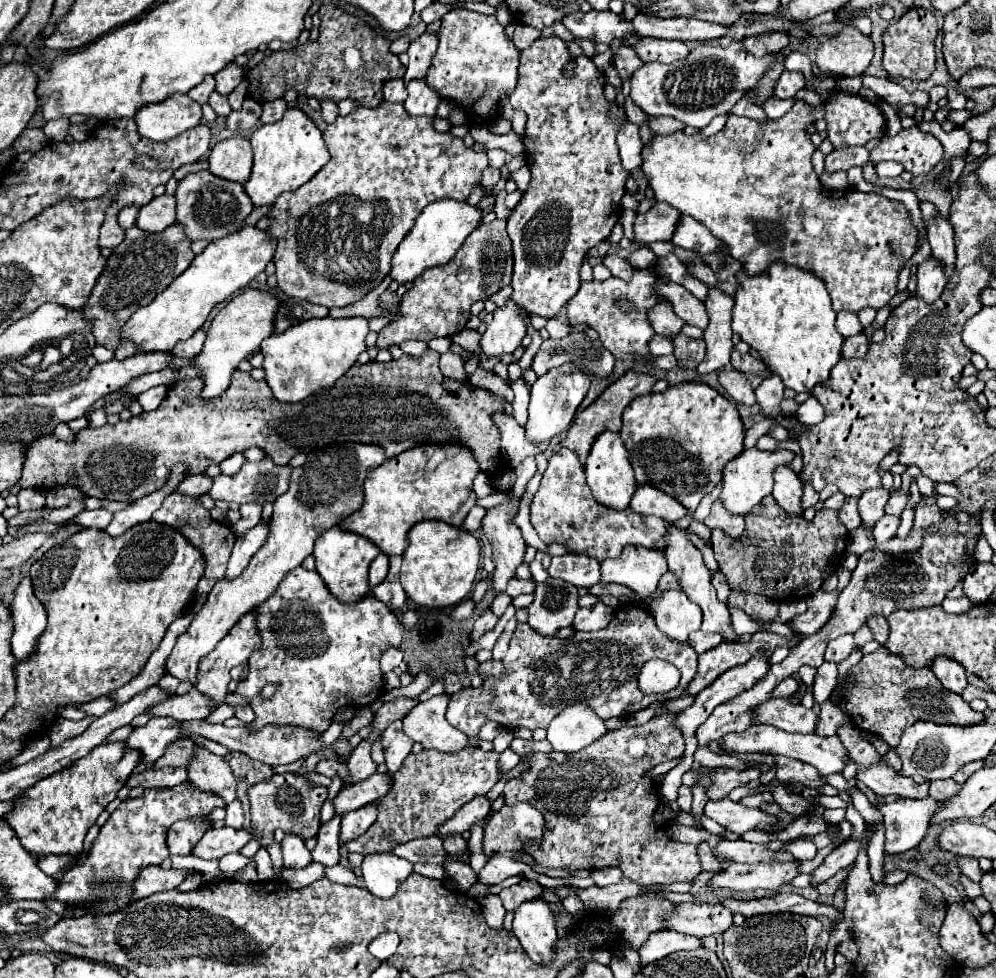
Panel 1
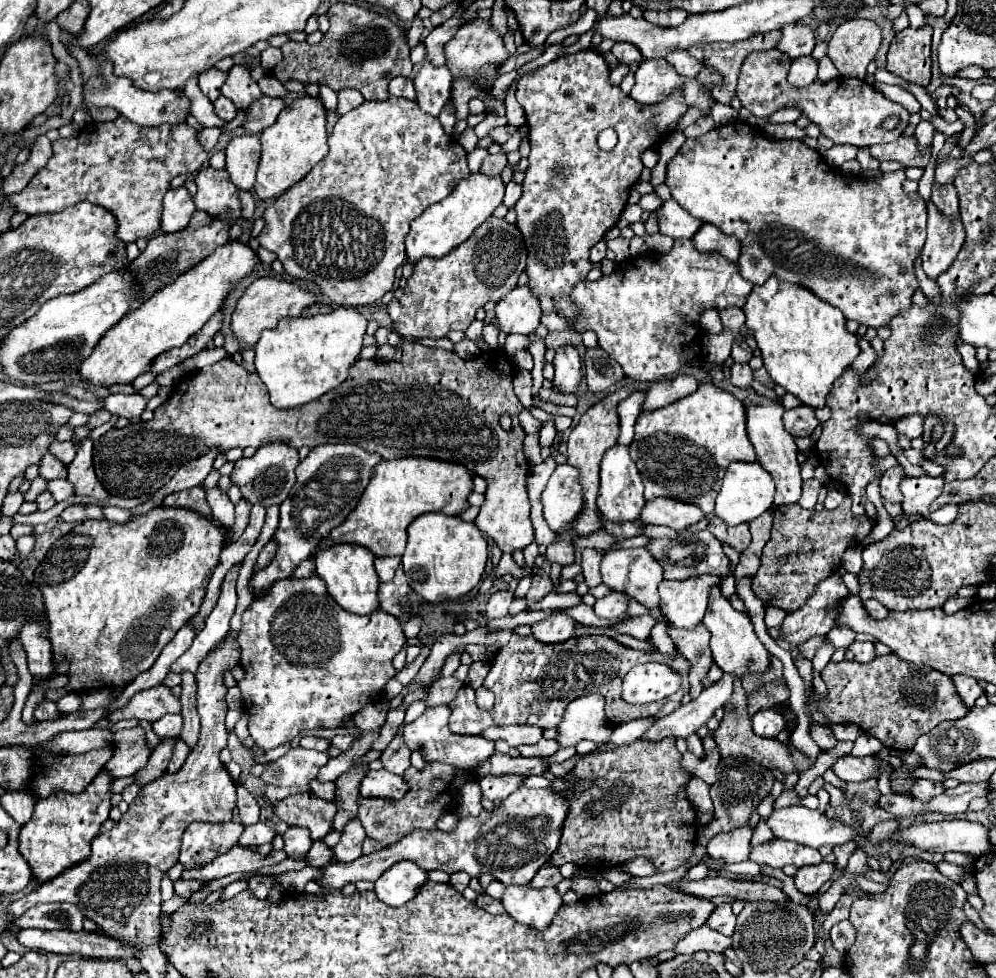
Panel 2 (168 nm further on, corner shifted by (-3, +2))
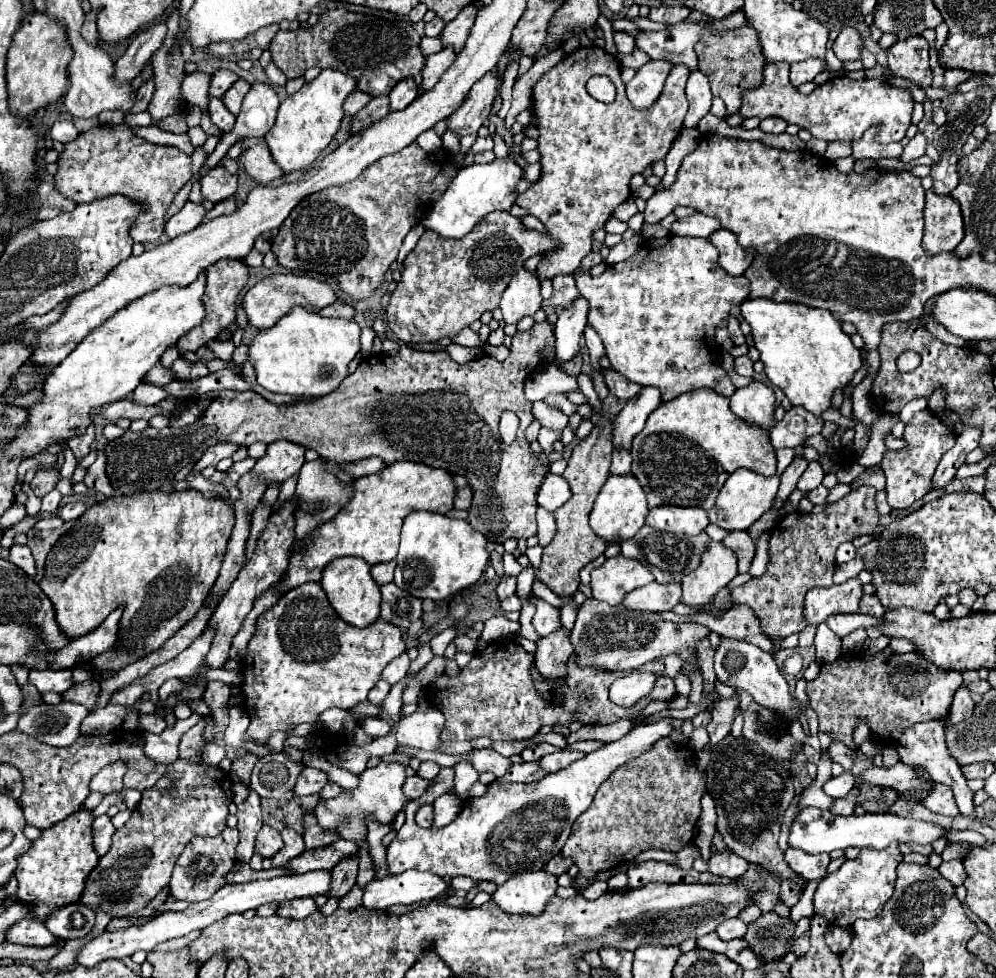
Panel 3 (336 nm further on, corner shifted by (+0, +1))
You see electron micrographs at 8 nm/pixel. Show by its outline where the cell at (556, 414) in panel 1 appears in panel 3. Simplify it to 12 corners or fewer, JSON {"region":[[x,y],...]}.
{"region":[[579,296],[555,322],[563,364],[579,352],[589,302]]}

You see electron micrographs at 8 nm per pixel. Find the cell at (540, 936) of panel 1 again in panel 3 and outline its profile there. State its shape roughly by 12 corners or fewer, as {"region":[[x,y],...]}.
{"region":[[543,868],[497,886],[493,900],[509,914],[541,914],[557,890]]}

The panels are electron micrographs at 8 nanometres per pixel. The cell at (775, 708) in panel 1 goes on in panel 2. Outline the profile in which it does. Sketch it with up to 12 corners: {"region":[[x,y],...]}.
{"region":[[810,725],[810,737],[820,749],[836,745],[832,729]]}

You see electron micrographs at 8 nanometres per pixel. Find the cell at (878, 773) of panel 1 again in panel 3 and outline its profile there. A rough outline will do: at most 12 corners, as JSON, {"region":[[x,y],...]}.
{"region":[[934,782],[925,806],[941,816],[959,816],[950,787]]}

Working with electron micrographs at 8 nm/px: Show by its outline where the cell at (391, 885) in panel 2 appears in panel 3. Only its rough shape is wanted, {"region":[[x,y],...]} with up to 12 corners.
{"region":[[407,870],[365,888],[363,906],[387,910],[437,898],[449,884]]}

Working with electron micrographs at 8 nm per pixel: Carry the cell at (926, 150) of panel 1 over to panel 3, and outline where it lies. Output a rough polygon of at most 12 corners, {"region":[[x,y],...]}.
{"region":[[869,134],[853,142],[855,160],[899,158],[899,142],[879,144]]}

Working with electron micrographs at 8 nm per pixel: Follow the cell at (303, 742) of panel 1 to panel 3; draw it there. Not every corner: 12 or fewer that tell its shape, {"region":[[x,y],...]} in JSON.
{"region":[[141,714],[139,730],[161,734],[167,722],[161,714]]}

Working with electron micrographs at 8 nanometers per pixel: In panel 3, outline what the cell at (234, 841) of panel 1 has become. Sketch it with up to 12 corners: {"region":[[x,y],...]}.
{"region":[[271,826],[257,834],[255,852],[273,858],[283,848],[281,834]]}

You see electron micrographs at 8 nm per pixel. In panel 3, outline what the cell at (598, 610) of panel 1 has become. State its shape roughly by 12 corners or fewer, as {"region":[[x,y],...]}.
{"region":[[651,582],[627,594],[629,610],[667,612],[681,584]]}

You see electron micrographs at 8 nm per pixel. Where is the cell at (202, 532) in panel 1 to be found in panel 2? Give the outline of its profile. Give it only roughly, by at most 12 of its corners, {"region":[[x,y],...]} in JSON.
{"region":[[194,487],[172,493],[162,507],[180,507],[212,519],[206,491]]}

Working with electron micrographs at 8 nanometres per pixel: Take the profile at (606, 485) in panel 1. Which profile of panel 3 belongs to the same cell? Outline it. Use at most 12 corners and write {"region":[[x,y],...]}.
{"region":[[611,474],[589,524],[607,544],[633,538],[649,508],[633,474]]}

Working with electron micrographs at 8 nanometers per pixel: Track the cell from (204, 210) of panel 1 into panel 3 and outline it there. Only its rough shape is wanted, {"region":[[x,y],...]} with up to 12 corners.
{"region":[[215,166],[201,178],[205,200],[217,204],[237,192],[237,174]]}

